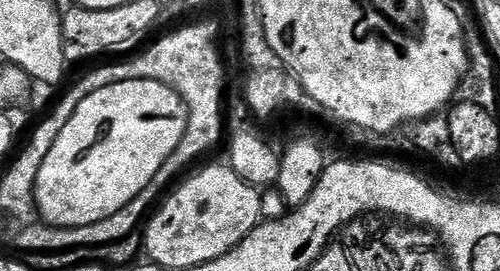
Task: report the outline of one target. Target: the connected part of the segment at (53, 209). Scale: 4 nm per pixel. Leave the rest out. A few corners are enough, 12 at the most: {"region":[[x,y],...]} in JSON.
{"region":[[159,80],[75,108],[43,168],[42,223],[99,224],[155,180],[188,123]]}

